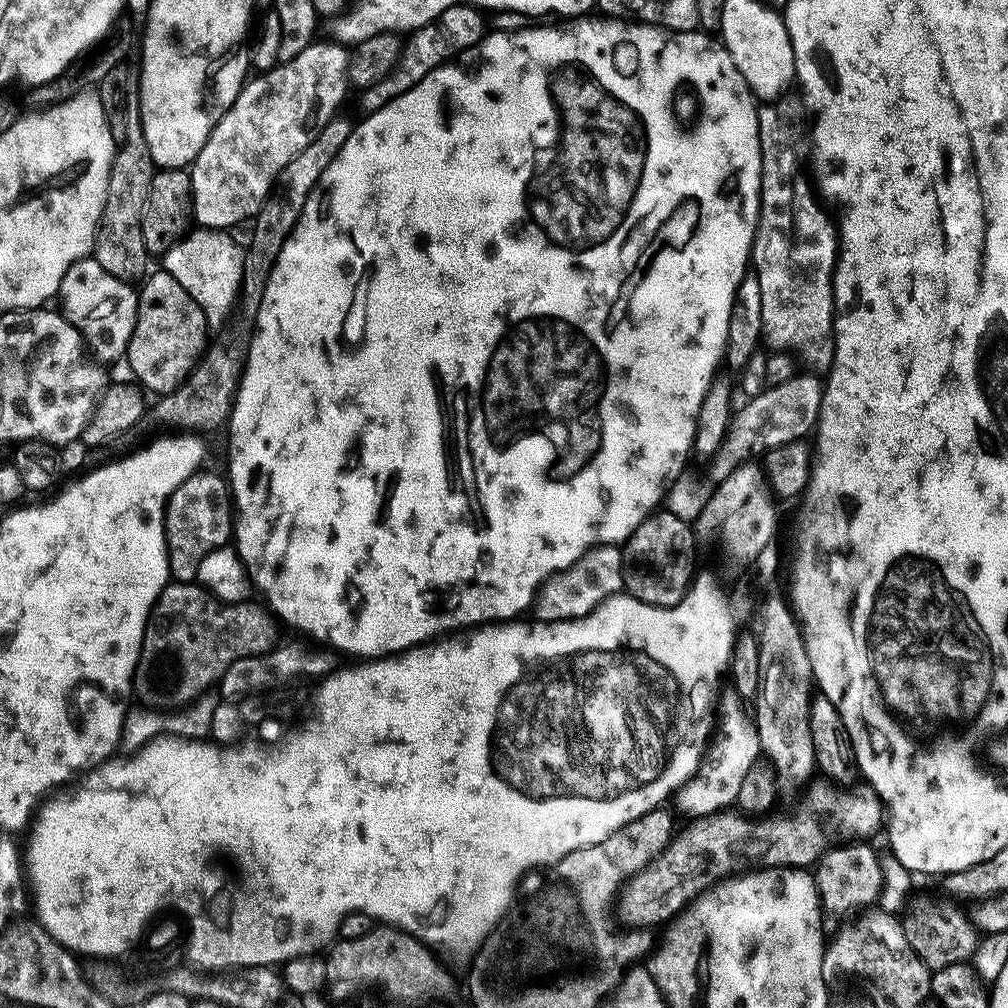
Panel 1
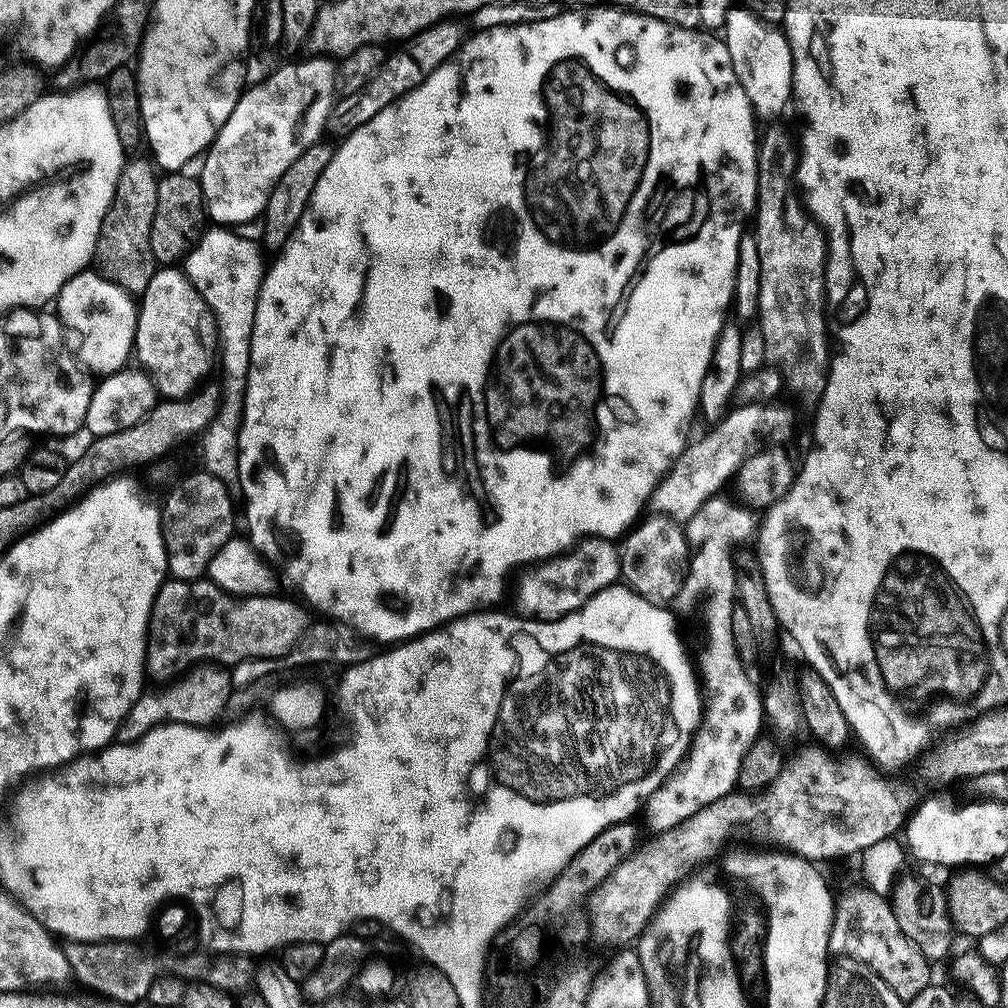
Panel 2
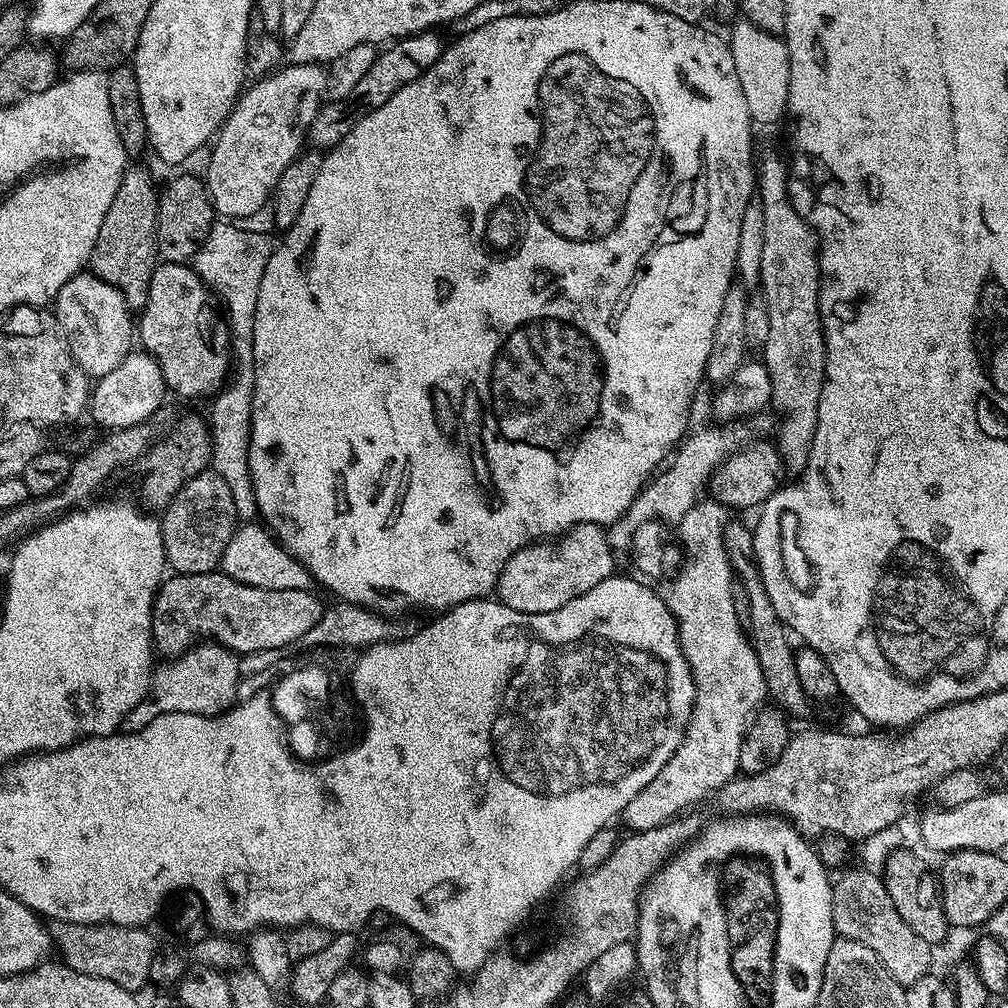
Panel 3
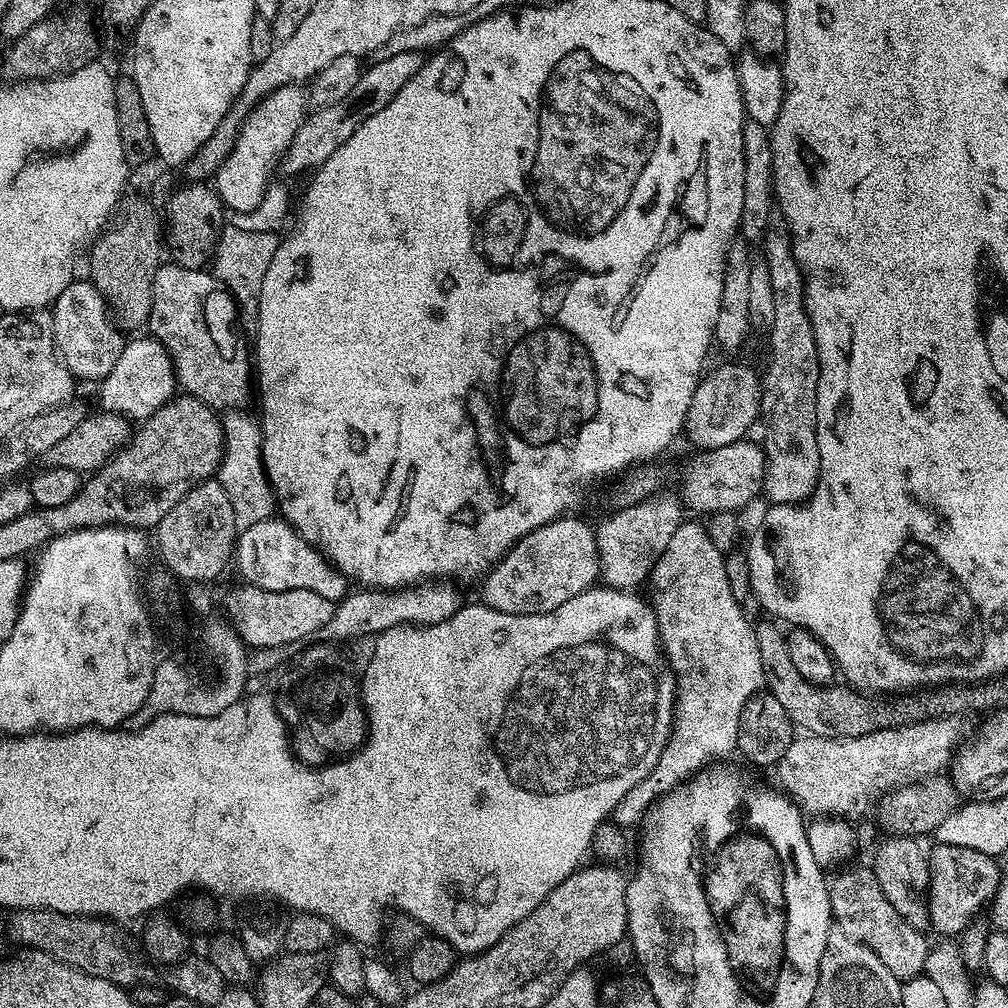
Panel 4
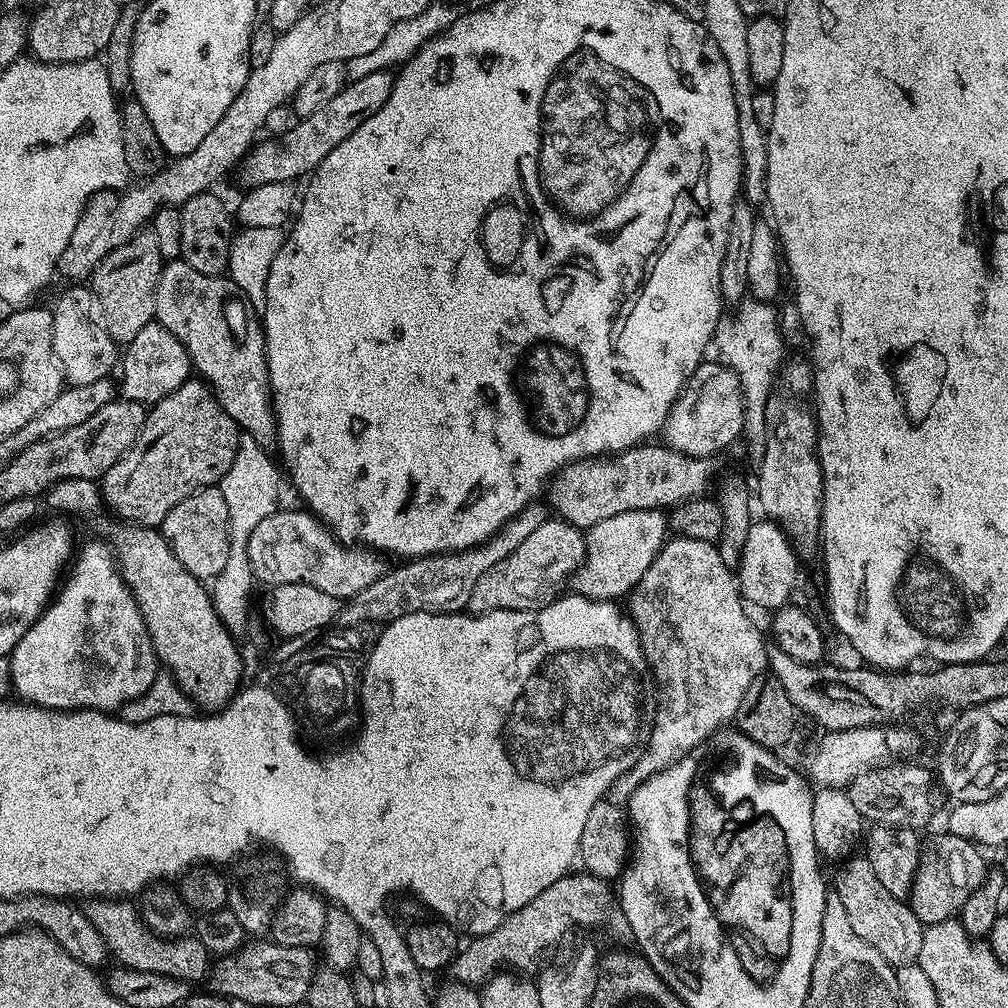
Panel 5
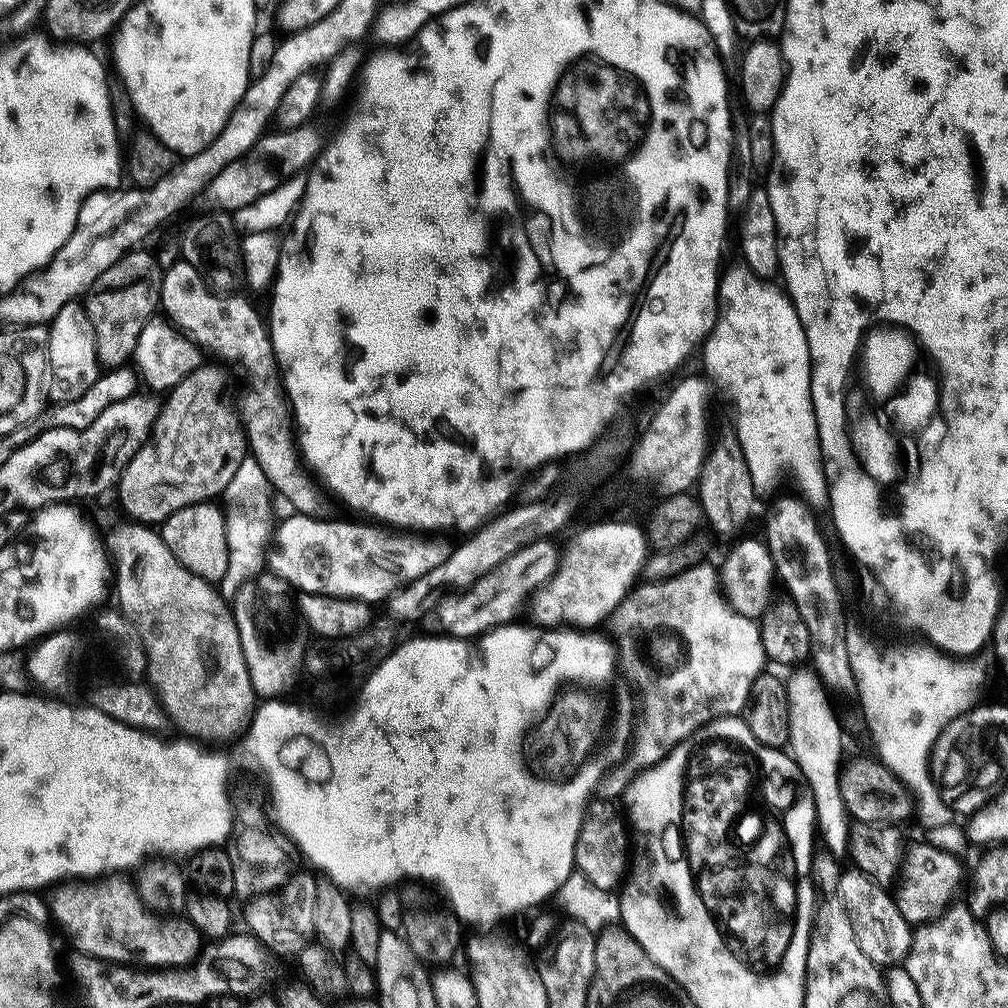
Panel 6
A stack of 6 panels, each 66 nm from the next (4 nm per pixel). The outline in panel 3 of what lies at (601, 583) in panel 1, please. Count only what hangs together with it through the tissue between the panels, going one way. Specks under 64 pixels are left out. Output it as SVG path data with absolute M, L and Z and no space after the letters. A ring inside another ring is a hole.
M575 524L573 528L568 529L567 532L551 542L534 542L527 548L514 553L504 564L494 592L499 603L505 604L506 607L515 612L522 614L553 612L566 606L566 602L594 590L594 586L598 586L598 582L602 582L607 576L613 575L612 555L614 555L614 549L608 543L608 533L601 525Z

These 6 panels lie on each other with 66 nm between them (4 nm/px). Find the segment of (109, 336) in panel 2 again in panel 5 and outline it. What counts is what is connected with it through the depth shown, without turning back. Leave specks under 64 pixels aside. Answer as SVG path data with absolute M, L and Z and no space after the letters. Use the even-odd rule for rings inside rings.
M84 286L68 287L72 288L66 289L57 298L56 308L51 309L52 352L56 355L56 363L60 365L63 379L71 387L90 386L94 382L113 375L118 364L118 346L108 336L104 326L98 319L97 313L94 311L92 292Z

